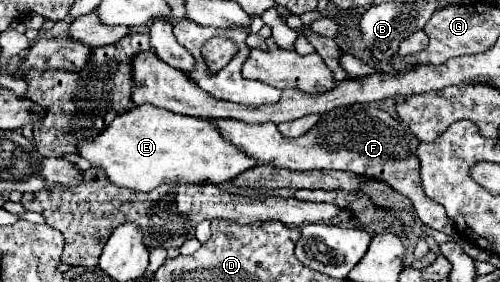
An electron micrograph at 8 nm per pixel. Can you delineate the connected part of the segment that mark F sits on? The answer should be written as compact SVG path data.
M363 104L335 108L321 114L321 120L299 138L287 138L279 134L275 124L245 124L239 120L215 120L223 138L241 148L247 156L257 158L259 164L281 166L287 170L345 170L353 174L365 174L387 182L393 190L407 196L413 202L417 216L433 230L445 234L455 234L451 218L437 202L427 202L427 198L411 198L411 190L419 188L419 160L415 150L419 140L407 130L407 126L393 120L387 112L377 108L365 108Z

